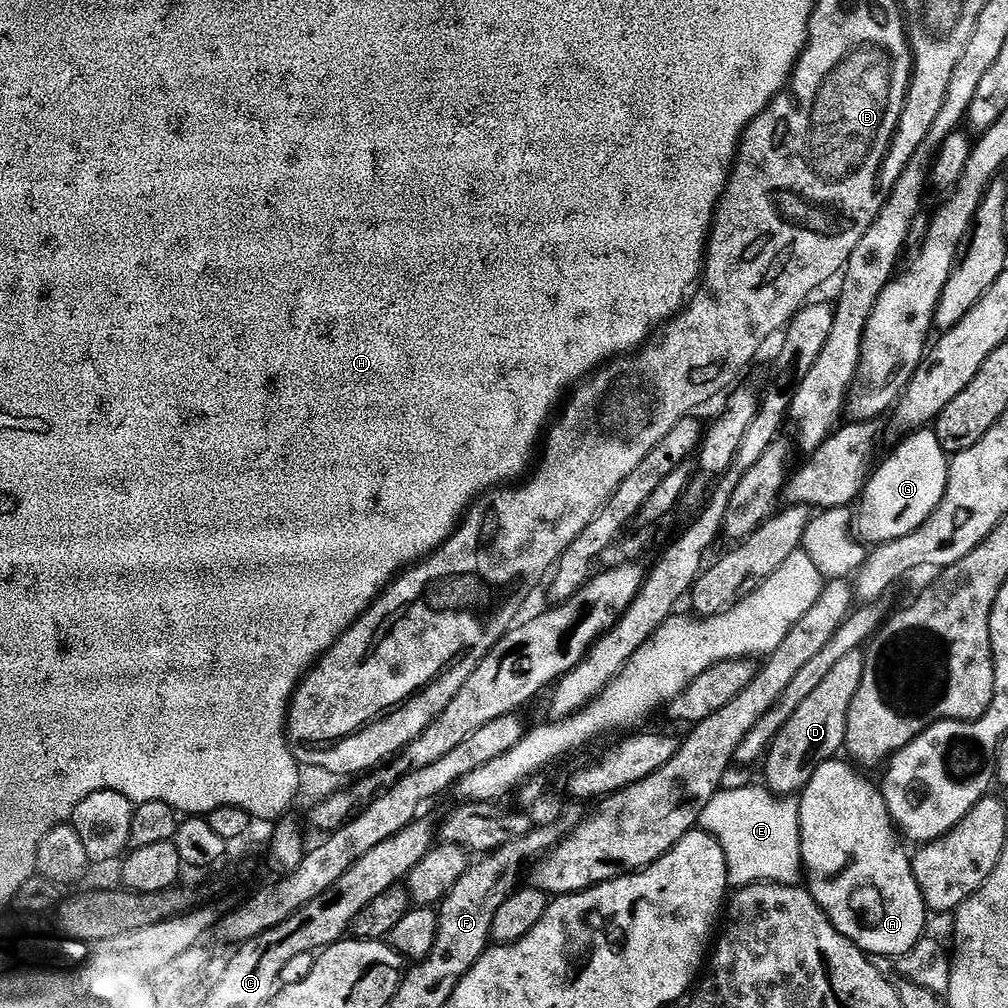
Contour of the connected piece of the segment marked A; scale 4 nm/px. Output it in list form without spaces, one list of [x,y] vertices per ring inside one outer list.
[[[833,758],[818,766],[814,778],[810,778],[799,797],[800,845],[806,887],[831,918],[832,925],[865,954],[903,957],[925,938],[924,923],[930,917],[930,909],[912,873],[912,856],[900,845],[901,837],[884,801],[883,791],[877,785],[875,788],[866,777],[859,776],[851,768],[853,765],[848,764]]]

